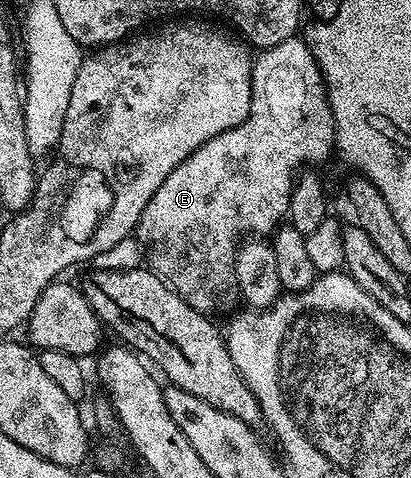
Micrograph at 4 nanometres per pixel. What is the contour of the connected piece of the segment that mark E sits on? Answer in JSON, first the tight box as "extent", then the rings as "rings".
{"extent":[136,39,336,314],"rings":[[[305,39],[285,40],[271,48],[261,49],[253,57],[253,67],[250,69],[250,89],[252,90],[252,102],[250,103],[250,113],[246,121],[224,134],[216,134],[207,144],[197,148],[188,158],[184,158],[184,162],[180,162],[180,166],[176,166],[176,170],[172,170],[172,174],[168,174],[168,178],[164,178],[160,190],[156,190],[156,194],[152,194],[148,206],[144,206],[144,214],[140,214],[140,222],[136,229],[136,239],[144,249],[144,256],[149,267],[157,272],[174,291],[180,294],[180,298],[184,298],[184,302],[188,302],[188,306],[192,306],[197,312],[207,314],[226,312],[233,306],[234,300],[236,304],[238,283],[234,277],[234,256],[238,253],[240,241],[247,234],[253,234],[258,238],[269,237],[275,227],[281,225],[287,219],[290,211],[290,191],[299,169],[303,165],[318,166],[314,164],[324,163],[329,158],[330,152],[332,156],[336,148],[334,142],[334,115],[326,97],[326,83],[322,81],[322,72],[318,68],[316,58],[308,50]]]}

